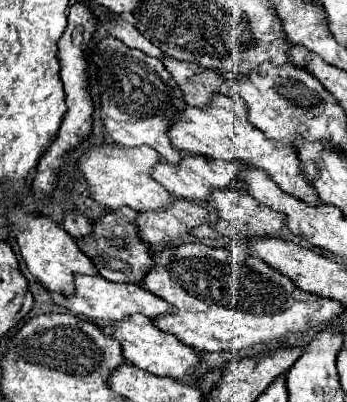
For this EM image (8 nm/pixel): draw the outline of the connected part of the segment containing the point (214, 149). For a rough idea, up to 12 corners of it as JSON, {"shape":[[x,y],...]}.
{"shape":[[239,95],[187,107],[171,143],[263,169],[285,193],[319,197],[293,147],[251,127]]}

